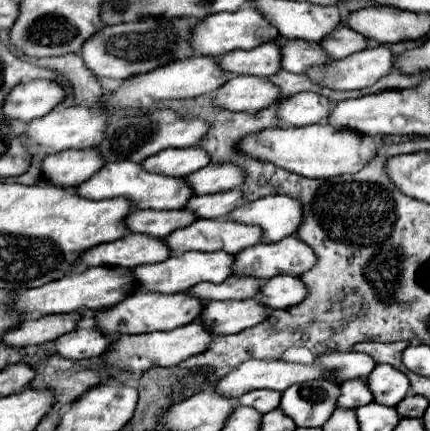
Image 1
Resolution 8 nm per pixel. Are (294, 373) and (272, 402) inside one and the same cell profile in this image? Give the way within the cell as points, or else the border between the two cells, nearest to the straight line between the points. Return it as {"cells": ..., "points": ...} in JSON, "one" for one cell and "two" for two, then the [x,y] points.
{"cells":"two","points":[[237,403],[243,394],[253,390],[269,389],[282,393]]}

